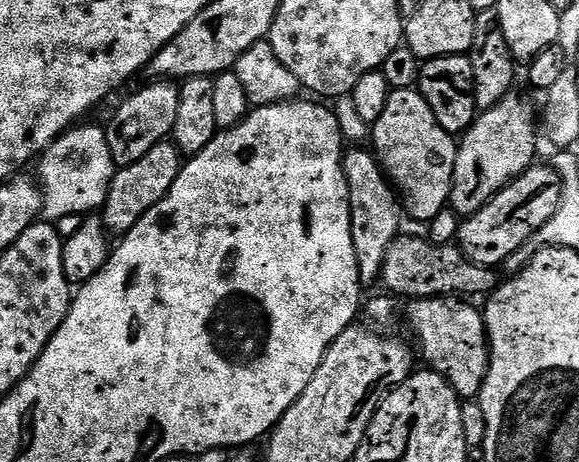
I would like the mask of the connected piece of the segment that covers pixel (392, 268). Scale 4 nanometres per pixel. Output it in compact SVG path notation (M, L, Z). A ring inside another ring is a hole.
M406 235L393 241L386 253L384 268L380 273L385 292L396 297L405 295L405 300L411 301L437 297L472 297L468 295L488 297L496 290L497 272L491 267L479 267L477 263L471 263L461 254L459 246L440 247L427 238L415 239L412 235Z

